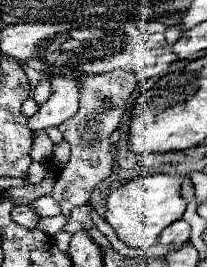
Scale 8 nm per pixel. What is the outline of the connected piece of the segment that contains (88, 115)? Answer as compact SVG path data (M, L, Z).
M117 68L115 72L101 72L101 74L83 74L79 76L79 110L75 116L71 116L67 122L59 126L63 140L69 142L71 146L71 158L67 166L61 170L53 184L51 198L55 198L63 210L63 214L55 218L41 218L37 228L45 232L47 236L57 234L67 220L67 214L71 208L85 204L93 192L93 188L111 176L113 172L113 154L111 154L111 140L109 136L113 130L119 126L123 114L125 114L125 105L131 92L137 88L139 80L135 72L131 70L121 70Z

